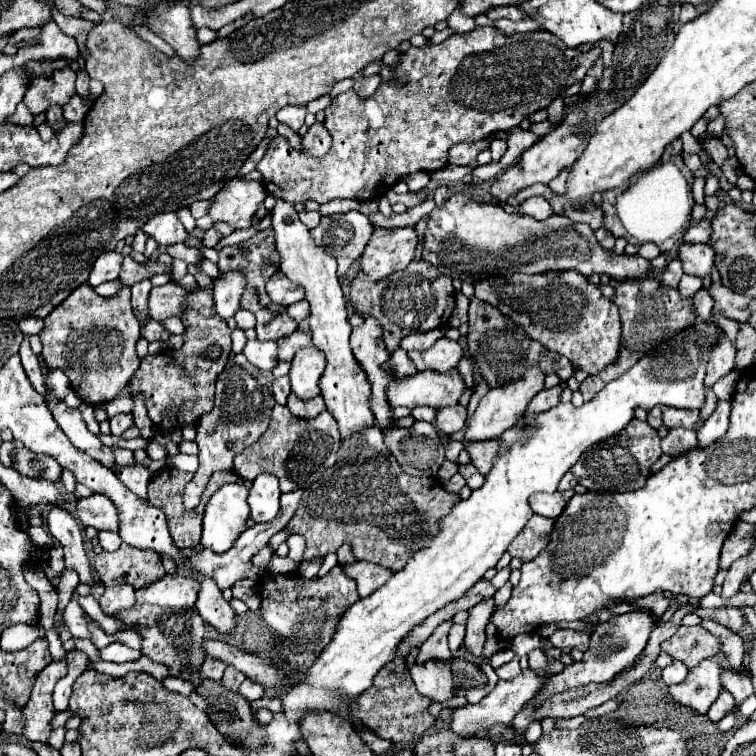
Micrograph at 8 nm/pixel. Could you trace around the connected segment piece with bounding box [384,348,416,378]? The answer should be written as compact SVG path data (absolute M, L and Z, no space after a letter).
M398 348L398 350L392 354L392 358L386 362L384 368L386 368L386 370L394 370L400 378L406 378L406 376L410 376L410 374L416 372L416 366L412 364L412 360L408 358L408 354L406 354L402 348Z

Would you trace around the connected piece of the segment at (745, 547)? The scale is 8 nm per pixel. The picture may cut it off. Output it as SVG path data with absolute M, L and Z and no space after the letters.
M730 534L720 550L720 570L728 568L736 558L742 558L750 552L752 546L752 538L744 538L744 540L736 540L736 534Z

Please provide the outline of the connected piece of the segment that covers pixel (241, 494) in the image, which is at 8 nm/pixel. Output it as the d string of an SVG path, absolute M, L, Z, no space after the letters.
M242 482L224 484L212 494L204 512L204 548L212 548L222 554L236 542L250 514L246 498L248 488Z

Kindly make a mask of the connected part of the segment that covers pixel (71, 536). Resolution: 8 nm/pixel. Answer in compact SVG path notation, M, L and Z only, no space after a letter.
M52 508L48 518L46 518L46 524L48 524L48 532L64 548L64 570L78 572L80 582L90 586L90 594L96 600L100 600L104 586L98 584L98 580L92 576L92 566L90 566L90 560L86 556L84 538L82 538L82 532L80 532L76 518L62 508Z

